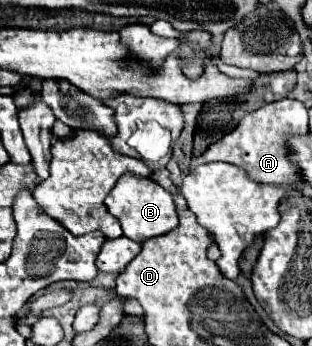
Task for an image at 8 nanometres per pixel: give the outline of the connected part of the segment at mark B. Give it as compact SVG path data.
M124 174L116 182L116 186L112 188L112 192L108 194L104 202L110 214L114 214L120 220L124 236L128 236L134 242L144 242L148 238L166 234L178 226L178 214L174 208L172 194L166 192L160 184L156 184L150 178L138 178L134 174Z

